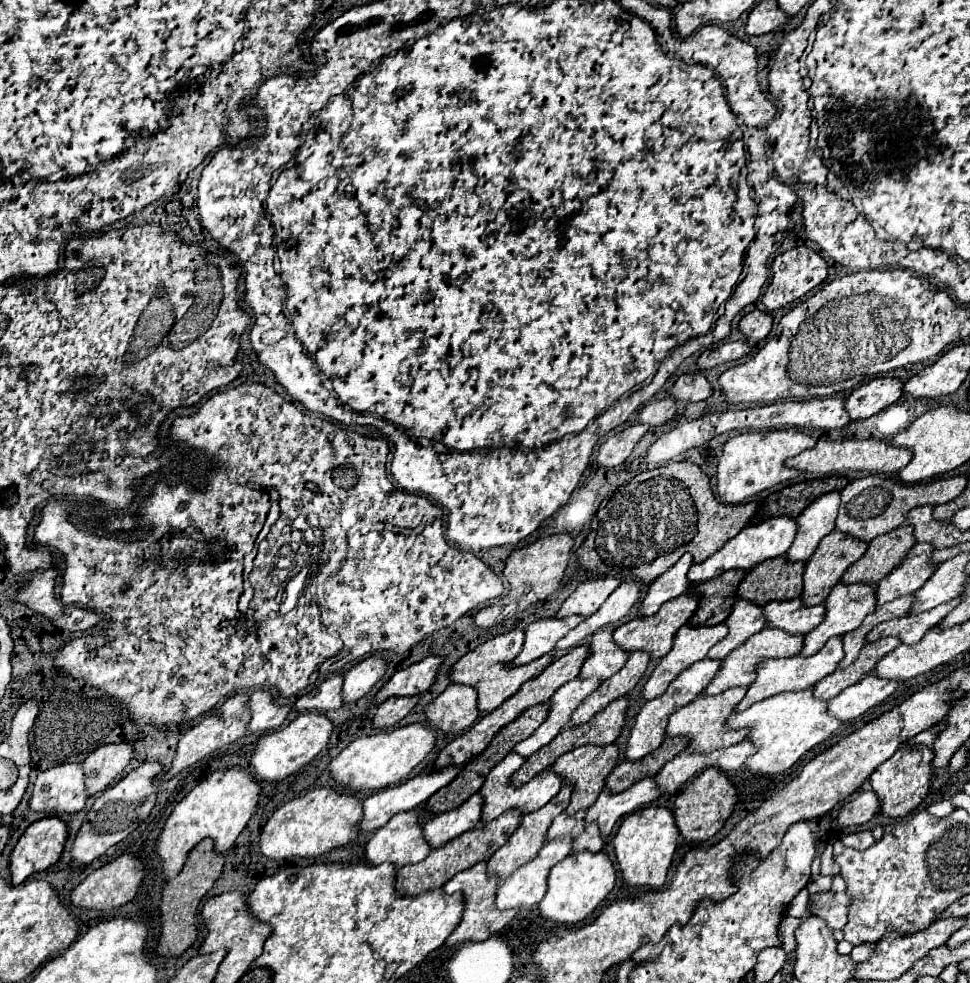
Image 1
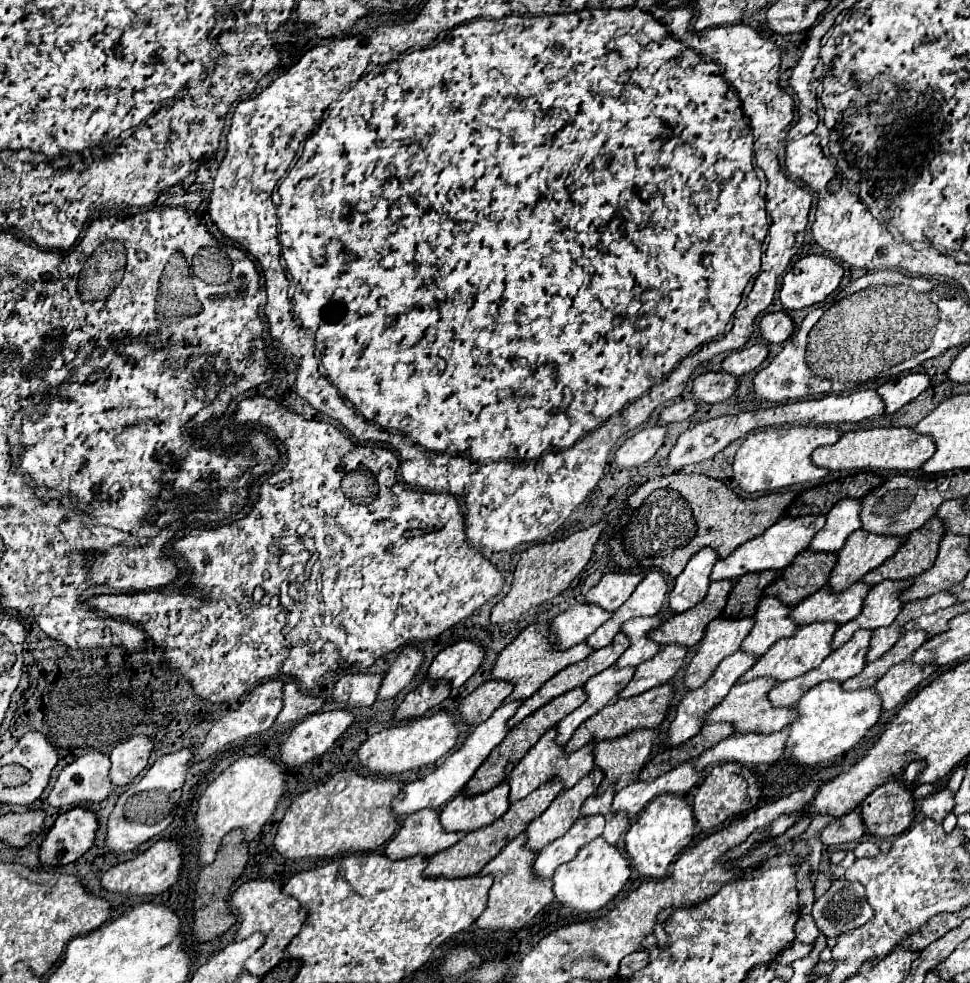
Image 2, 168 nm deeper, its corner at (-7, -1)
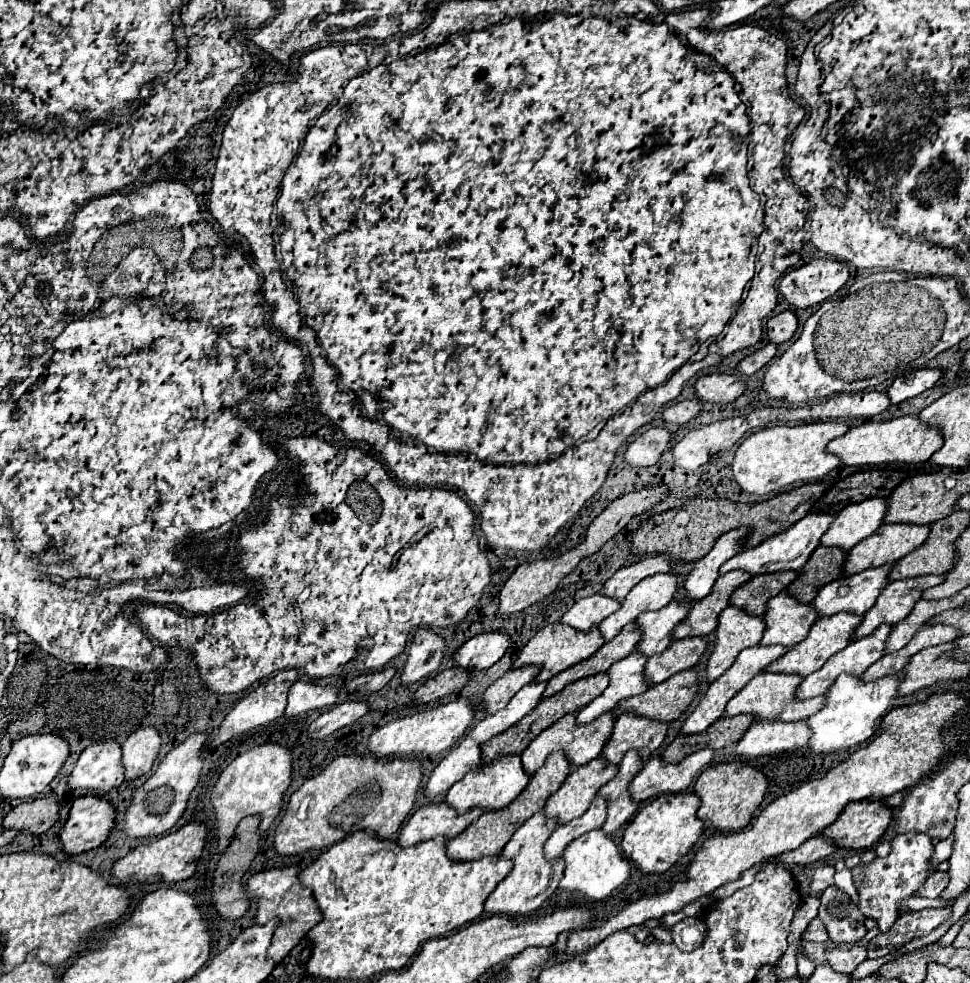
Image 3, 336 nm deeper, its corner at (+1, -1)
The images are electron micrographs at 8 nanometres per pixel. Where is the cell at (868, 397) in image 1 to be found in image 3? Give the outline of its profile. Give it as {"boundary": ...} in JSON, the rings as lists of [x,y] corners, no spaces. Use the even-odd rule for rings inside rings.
{"boundary":[[[922,368],[922,370],[916,370],[912,374],[906,374],[902,378],[896,378],[888,390],[888,396],[890,396],[892,404],[914,398],[914,396],[922,394],[924,390],[932,388],[942,378],[942,374],[944,372],[936,370],[936,368]]]}

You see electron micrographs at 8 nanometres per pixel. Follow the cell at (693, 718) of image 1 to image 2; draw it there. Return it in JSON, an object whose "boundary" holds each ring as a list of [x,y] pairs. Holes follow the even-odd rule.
{"boundary":[[[758,678],[746,684],[738,684],[734,686],[728,696],[716,704],[706,716],[704,716],[704,724],[712,724],[712,722],[728,722],[734,726],[734,730],[738,734],[772,734],[782,730],[786,724],[790,724],[794,720],[794,712],[788,708],[772,708],[766,694],[770,690],[770,686],[774,686],[776,680],[772,678]]]}

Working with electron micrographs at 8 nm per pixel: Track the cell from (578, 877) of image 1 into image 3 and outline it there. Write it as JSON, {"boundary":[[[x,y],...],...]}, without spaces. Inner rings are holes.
{"boundary":[[[602,830],[586,832],[574,842],[570,842],[564,850],[564,860],[566,870],[564,878],[560,880],[560,888],[568,892],[580,892],[592,900],[602,900],[610,896],[610,892],[616,890],[630,876],[630,862],[624,858],[614,840]]]}

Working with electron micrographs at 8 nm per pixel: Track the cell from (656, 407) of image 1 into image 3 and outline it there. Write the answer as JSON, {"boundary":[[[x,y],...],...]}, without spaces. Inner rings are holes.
{"boundary":[[[684,400],[668,406],[664,410],[664,420],[670,424],[686,424],[692,418],[696,418],[702,412],[702,402],[700,400]]]}

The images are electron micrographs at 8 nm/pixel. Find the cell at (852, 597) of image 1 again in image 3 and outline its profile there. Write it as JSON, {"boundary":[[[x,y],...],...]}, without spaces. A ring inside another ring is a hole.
{"boundary":[[[918,576],[890,582],[890,586],[886,586],[886,590],[882,590],[878,596],[874,610],[868,610],[864,614],[862,626],[858,626],[858,638],[870,636],[882,622],[898,624],[914,610],[914,604],[920,600],[924,590],[942,582],[942,576]]]}

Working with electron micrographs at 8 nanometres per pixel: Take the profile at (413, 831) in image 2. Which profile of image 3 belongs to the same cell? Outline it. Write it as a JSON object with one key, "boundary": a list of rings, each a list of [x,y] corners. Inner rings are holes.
{"boundary":[[[446,802],[422,806],[404,822],[404,826],[398,834],[398,844],[402,848],[406,848],[406,846],[412,846],[416,842],[424,842],[424,840],[430,840],[436,836],[454,838],[482,814],[484,814],[484,810],[468,810],[464,814],[458,814]]]}

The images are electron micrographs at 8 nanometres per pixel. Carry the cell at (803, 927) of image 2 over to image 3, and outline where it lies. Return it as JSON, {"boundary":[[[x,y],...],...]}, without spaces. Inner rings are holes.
{"boundary":[[[814,918],[810,922],[810,926],[806,928],[806,932],[802,934],[802,940],[812,940],[812,942],[828,942],[830,936],[826,932],[826,926],[822,924],[820,918]]]}

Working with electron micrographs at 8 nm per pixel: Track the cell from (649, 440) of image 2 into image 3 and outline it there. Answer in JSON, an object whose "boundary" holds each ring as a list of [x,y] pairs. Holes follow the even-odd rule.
{"boundary":[[[650,428],[644,434],[640,434],[632,444],[628,444],[624,458],[630,466],[654,466],[668,448],[668,442],[670,432],[666,428]]]}

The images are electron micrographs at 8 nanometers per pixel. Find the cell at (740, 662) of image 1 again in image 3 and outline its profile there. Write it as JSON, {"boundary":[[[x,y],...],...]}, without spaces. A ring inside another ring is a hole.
{"boundary":[[[840,612],[834,616],[822,616],[810,628],[810,634],[806,636],[806,640],[794,648],[790,648],[790,654],[786,654],[786,658],[778,658],[778,662],[774,662],[774,666],[768,666],[766,672],[788,672],[788,674],[808,676],[816,670],[820,670],[828,658],[832,658],[836,652],[844,650],[850,642],[854,642],[854,632],[856,632],[860,622],[862,622],[862,616],[850,614],[850,612]]]}

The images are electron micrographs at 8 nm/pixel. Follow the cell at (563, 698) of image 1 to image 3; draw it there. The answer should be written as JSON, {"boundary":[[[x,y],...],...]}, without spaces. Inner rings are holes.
{"boundary":[[[634,652],[628,658],[618,660],[614,666],[610,666],[608,688],[604,690],[602,696],[594,698],[588,706],[584,706],[578,712],[578,724],[588,724],[600,714],[614,710],[622,700],[628,700],[630,696],[646,692],[652,686],[644,678],[646,660],[648,660],[646,656],[642,656],[640,652]]]}

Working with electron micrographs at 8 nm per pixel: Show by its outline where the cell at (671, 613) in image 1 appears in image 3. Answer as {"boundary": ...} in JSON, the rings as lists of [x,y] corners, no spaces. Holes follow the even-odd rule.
{"boundary":[[[734,570],[728,574],[722,574],[718,582],[714,584],[714,590],[704,600],[696,602],[688,614],[686,620],[682,620],[676,630],[674,638],[688,638],[688,636],[708,636],[718,626],[720,612],[730,604],[730,596],[734,590],[738,590],[742,584],[746,584],[752,576],[744,570]]]}

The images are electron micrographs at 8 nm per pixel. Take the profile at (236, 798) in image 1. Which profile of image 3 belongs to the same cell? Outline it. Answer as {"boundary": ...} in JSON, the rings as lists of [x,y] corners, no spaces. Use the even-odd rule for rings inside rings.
{"boundary":[[[266,742],[262,746],[254,746],[252,750],[238,756],[218,778],[212,790],[212,804],[218,816],[218,834],[220,834],[220,850],[226,850],[230,838],[244,816],[260,814],[260,834],[264,834],[274,820],[282,812],[282,798],[292,782],[292,752],[274,742]]]}

